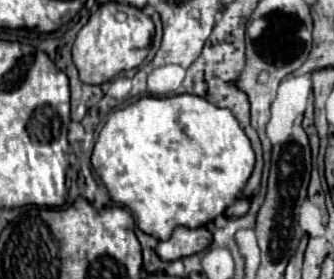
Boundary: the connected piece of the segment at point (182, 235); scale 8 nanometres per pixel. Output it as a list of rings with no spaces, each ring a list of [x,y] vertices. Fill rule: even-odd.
[[[178,226],[172,236],[164,242],[158,242],[156,254],[164,262],[186,258],[206,250],[212,244],[212,234],[206,228],[186,228]]]

